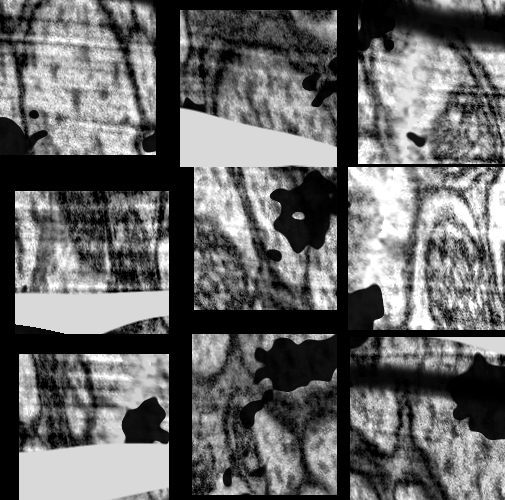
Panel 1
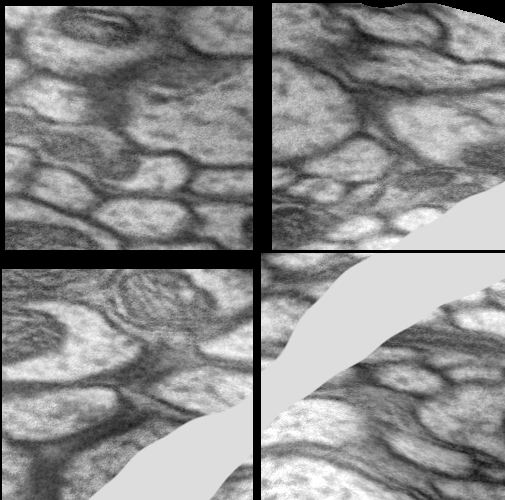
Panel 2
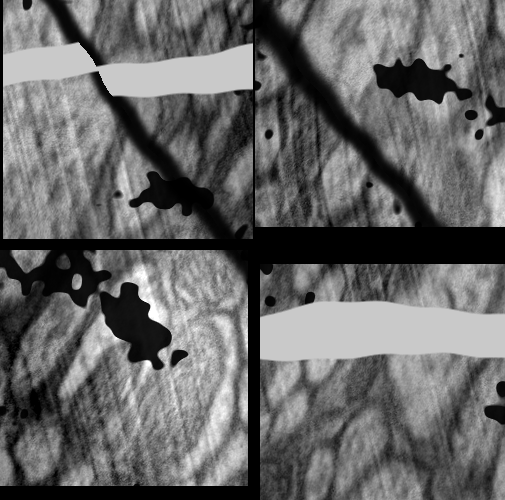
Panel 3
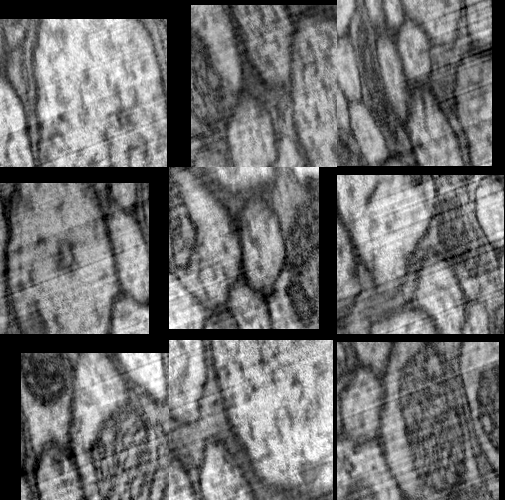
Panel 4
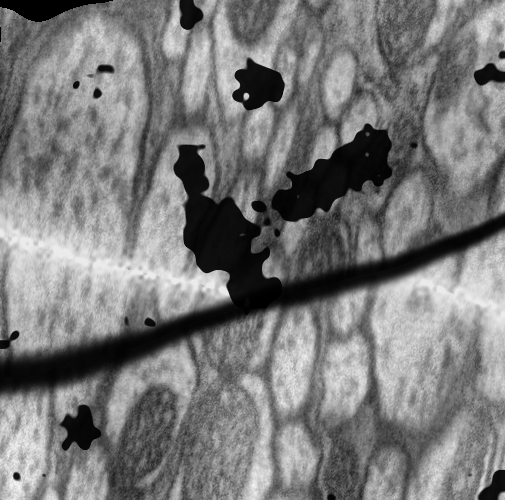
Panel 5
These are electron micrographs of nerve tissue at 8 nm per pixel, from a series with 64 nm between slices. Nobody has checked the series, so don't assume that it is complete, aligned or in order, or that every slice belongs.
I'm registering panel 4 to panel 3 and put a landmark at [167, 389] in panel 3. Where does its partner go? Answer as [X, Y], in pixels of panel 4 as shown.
[445, 419]

